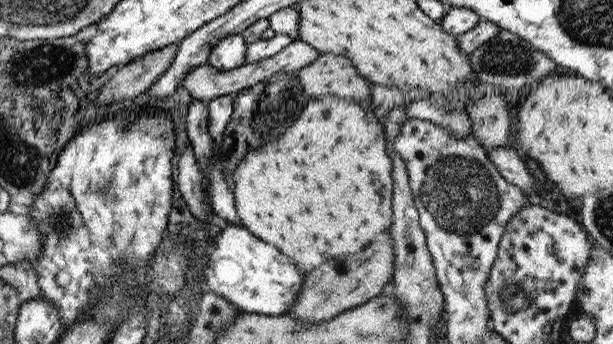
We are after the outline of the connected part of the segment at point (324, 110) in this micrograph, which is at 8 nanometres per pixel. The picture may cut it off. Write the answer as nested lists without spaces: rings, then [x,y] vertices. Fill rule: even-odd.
[[[323,95],[318,98],[310,98],[311,102],[303,108],[301,116],[297,118],[297,122],[285,130],[283,136],[279,136],[273,142],[267,142],[263,148],[259,148],[257,152],[249,152],[239,166],[233,170],[233,178],[235,184],[232,186],[232,195],[235,202],[235,212],[241,225],[245,227],[251,234],[255,235],[259,240],[265,241],[270,245],[273,244],[281,254],[285,254],[289,258],[289,262],[293,262],[295,266],[301,268],[302,273],[309,272],[313,268],[317,268],[319,264],[327,262],[329,258],[343,258],[347,254],[355,254],[357,250],[361,250],[363,246],[367,246],[369,242],[373,242],[381,232],[385,232],[391,226],[391,158],[385,153],[385,133],[383,133],[383,124],[373,116],[373,112],[369,109],[349,104],[336,96]]]

